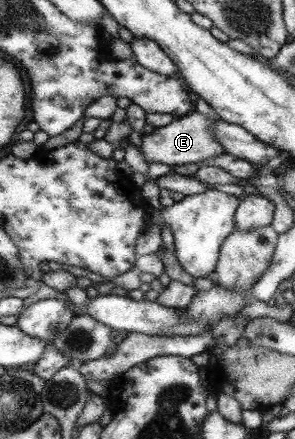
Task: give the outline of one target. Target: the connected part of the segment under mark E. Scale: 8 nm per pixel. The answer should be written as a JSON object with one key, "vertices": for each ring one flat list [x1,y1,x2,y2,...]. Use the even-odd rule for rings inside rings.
{"vertices":[[191,111,187,115,177,117,167,126,154,128,153,132,141,136,140,147,137,148,143,155,143,160,149,165,151,162,165,164,165,166,181,166,198,163,204,158,216,157,223,153,212,137,211,126,215,120]]}

